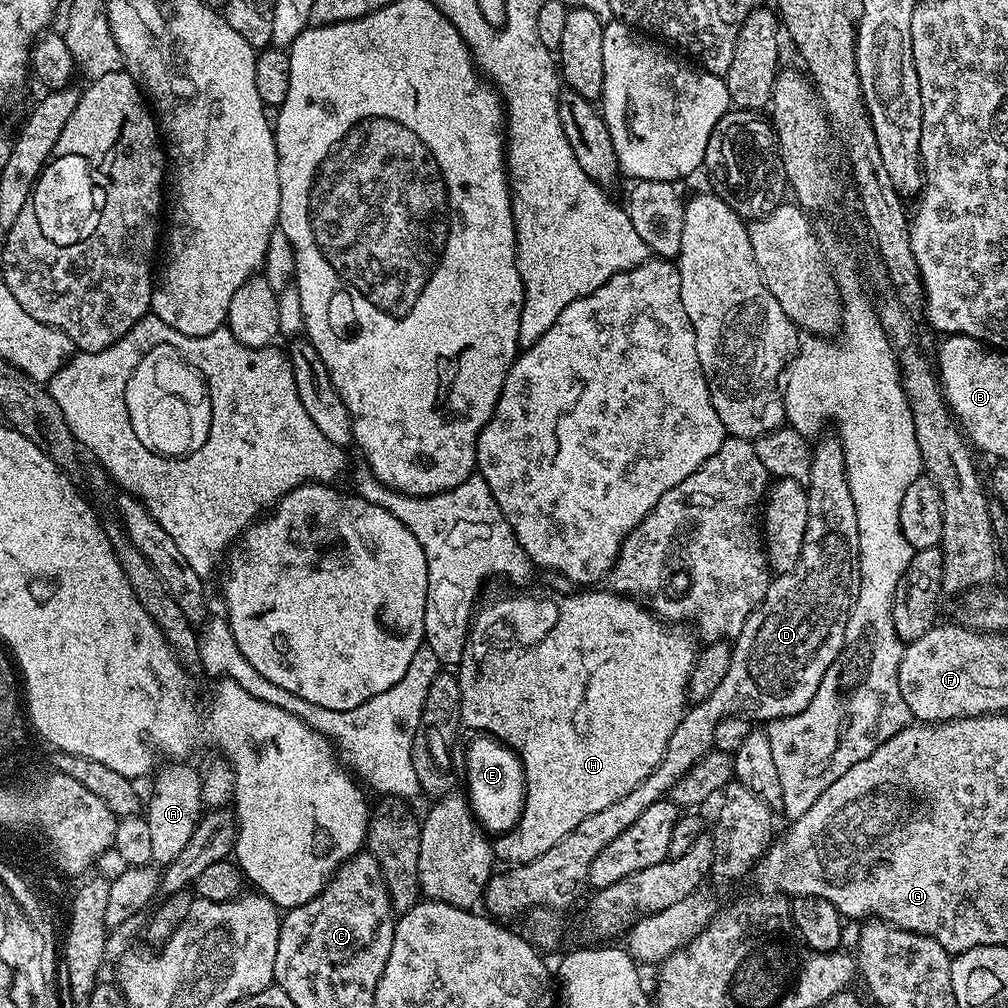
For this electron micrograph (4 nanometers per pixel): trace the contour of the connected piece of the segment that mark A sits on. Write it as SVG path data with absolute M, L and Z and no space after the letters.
M184 762L175 764L178 765L155 773L154 795L146 804L147 824L152 836L152 864L156 866L174 862L174 858L185 849L186 842L193 837L197 822L204 812L199 771L184 765L187 764Z

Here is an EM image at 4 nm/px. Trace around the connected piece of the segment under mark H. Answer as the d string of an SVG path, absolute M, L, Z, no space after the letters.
M611 590L572 591L576 592L570 593L569 596L563 596L560 592L548 592L545 596L508 596L505 600L496 600L493 604L486 605L484 609L481 607L471 621L468 644L464 647L458 665L463 727L473 728L473 733L491 736L515 749L524 767L527 788L520 821L508 832L497 835L494 840L495 859L505 860L505 865L508 866L529 864L534 858L546 854L550 846L562 842L562 838L566 838L566 834L570 834L574 826L578 826L578 822L590 818L590 814L598 814L598 810L606 810L606 806L614 806L618 798L626 798L626 794L630 794L630 790L641 784L662 762L668 749L670 734L678 730L678 722L682 722L686 705L689 703L688 679L698 655L698 644L695 639L692 641L690 637L683 636L679 627L661 620L639 599L622 596Z

